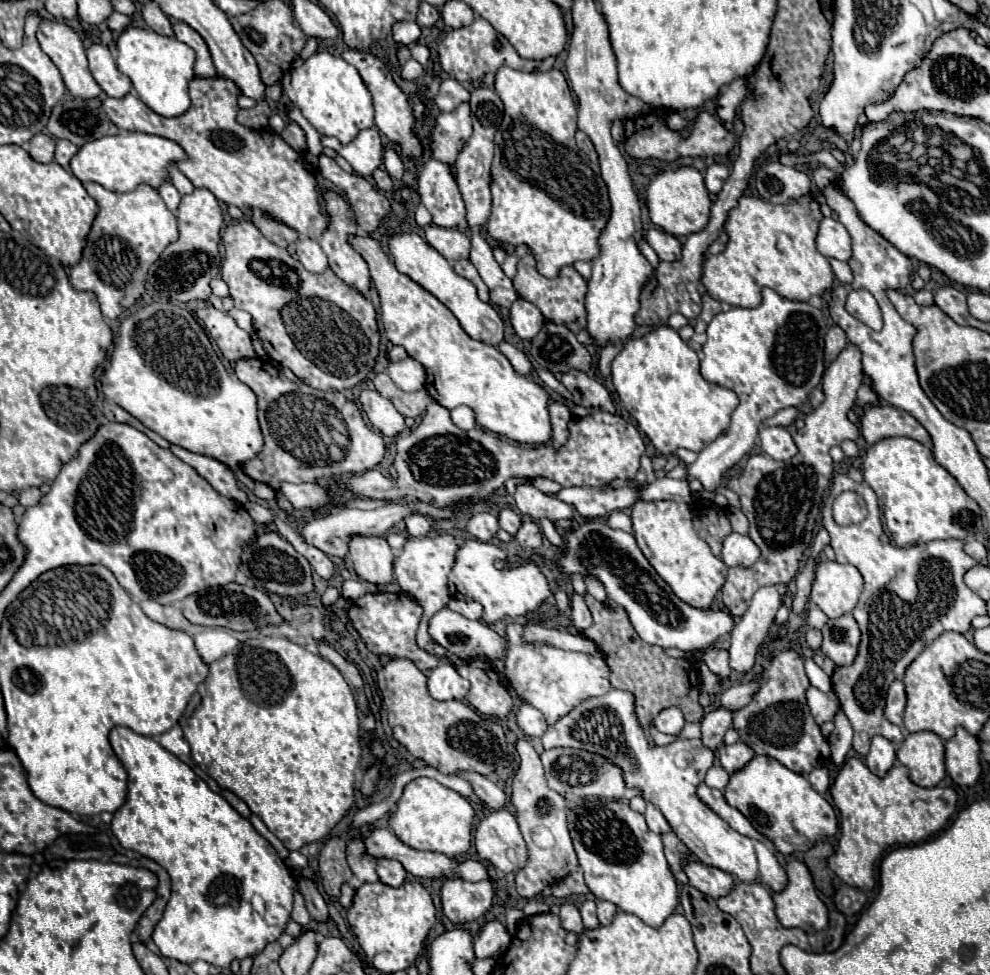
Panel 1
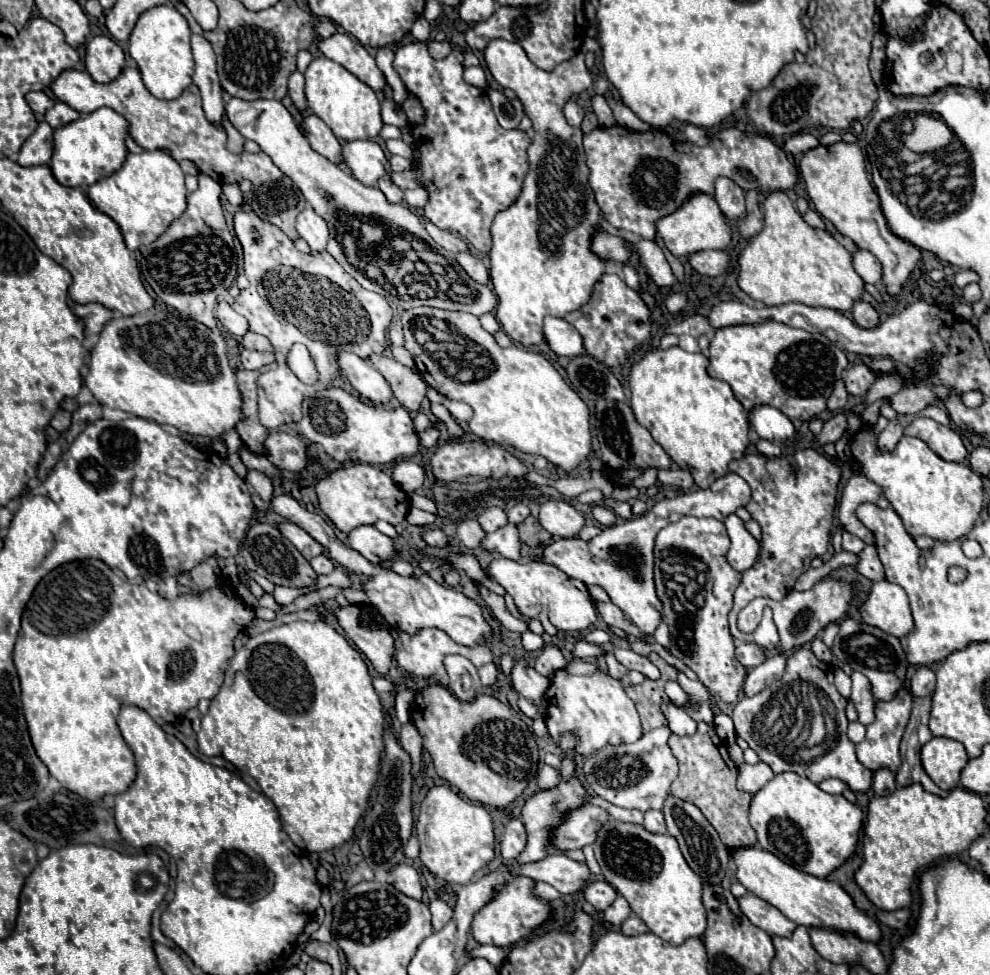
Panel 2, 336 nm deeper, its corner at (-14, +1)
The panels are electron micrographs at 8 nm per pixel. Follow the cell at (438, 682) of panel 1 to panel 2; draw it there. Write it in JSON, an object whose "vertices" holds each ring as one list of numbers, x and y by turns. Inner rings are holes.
{"vertices":[[447,655,445,667,449,673,449,685,447,685,449,691,457,695,461,701,471,701,481,687,481,681,473,663,461,655]]}

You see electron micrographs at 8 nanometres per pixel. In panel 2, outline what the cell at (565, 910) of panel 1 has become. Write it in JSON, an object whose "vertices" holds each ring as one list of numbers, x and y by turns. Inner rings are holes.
{"vertices":[[605,881,589,883,583,893,585,893,585,899,593,905,593,909,597,913,603,913,615,901,615,895,617,895,615,889,609,883,605,883]]}

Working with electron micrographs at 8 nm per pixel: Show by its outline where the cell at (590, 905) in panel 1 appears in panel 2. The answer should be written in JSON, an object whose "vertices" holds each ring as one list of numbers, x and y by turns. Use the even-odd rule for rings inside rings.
{"vertices":[[617,895,617,899,611,903,607,911,603,911,603,915,605,915,605,921,613,925,613,929,619,929,619,925,631,915,631,907,621,895]]}

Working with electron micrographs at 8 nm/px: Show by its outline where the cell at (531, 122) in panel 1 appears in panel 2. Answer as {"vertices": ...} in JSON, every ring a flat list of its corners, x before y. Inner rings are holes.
{"vertices":[[493,39,485,49,485,63,491,75,501,87,515,91,527,117,533,121,533,141,527,149,529,171,523,189,515,205,497,213,491,225,493,247,489,253,491,283,499,299,495,317,501,329,523,345,545,341,541,327,547,315,563,317,581,309,607,265,607,261,599,261,591,253,591,233,603,225,605,217,599,205,595,205,595,193,591,193,583,133,567,125,563,117,563,105,593,85,583,59,585,55,577,53,557,65,553,73,547,73,531,63,517,43]]}

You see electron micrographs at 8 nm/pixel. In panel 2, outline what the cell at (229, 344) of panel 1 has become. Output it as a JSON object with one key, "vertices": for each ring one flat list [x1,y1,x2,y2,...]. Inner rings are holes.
{"vertices":[[221,301,221,303,217,305,215,317,217,317,219,323,225,327,225,331,229,331,231,335,235,335,237,339,241,339,241,337,249,331,247,319,245,319,243,315,239,315,237,311,233,311,233,307,231,307,227,301]]}

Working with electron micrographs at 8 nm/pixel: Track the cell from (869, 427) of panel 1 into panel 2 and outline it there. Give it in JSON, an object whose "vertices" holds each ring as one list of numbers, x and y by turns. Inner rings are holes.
{"vertices":[[917,417,905,429,905,435,913,435,913,437,923,439,945,461,961,463,967,457,967,449,963,445,961,437,951,427,939,425,933,419,921,419,921,417]]}

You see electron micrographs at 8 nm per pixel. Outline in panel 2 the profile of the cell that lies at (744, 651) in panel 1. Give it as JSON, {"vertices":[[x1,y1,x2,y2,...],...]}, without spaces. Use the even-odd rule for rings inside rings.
{"vertices":[[741,643,737,645,737,659,743,667,747,669,753,669,757,665,761,665,765,661,765,653,763,649,757,645,757,643]]}

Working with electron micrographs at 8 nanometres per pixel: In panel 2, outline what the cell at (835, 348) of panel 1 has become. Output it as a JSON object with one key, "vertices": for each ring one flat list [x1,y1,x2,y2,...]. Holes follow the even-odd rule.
{"vertices":[[855,301,853,305,853,321,859,325,859,327,865,327,865,329,873,329,879,325,879,315,877,311,865,303,865,301]]}

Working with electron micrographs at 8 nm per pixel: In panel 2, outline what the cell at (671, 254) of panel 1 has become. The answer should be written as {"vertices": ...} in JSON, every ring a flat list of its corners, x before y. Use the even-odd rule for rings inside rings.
{"vertices":[[697,251,689,255,689,265,701,275,721,275,729,265,729,255,725,251]]}

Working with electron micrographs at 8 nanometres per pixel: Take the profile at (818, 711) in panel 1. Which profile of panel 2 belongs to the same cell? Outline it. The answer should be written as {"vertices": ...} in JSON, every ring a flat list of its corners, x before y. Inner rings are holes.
{"vertices":[[853,673,851,679,853,679,853,691,851,691,849,701,853,701,853,705,855,705,857,713,859,713,859,721,867,727,875,719,875,715,873,715,875,697,873,697,871,685,869,685,869,681,867,681,867,677,863,673]]}

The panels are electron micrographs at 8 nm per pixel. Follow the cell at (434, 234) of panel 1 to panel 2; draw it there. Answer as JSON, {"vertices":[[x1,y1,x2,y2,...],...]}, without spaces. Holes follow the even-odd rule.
{"vertices":[[431,221,425,223,425,229,427,229,427,233,431,235,431,239,433,239,439,247,443,247,445,251,449,251,449,253,469,251,467,243,463,243,459,237,455,237,455,233,451,233,451,231,443,231,443,229,435,227]]}

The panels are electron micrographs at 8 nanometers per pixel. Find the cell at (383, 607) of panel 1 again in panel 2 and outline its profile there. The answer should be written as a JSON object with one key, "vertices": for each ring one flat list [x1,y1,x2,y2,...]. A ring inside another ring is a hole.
{"vertices":[[421,629,419,633,403,633,399,631,397,633,397,645,395,645,395,659,399,663,401,669,405,669,407,673,411,675,417,675,417,677,425,677,425,679,433,679,441,685,447,685,447,671,445,671,445,665,443,665,443,659,451,653,457,653,457,655,463,655,467,657,471,663,475,663,475,667,483,667,485,663,491,661,491,649,489,647,463,647,463,645,457,645,455,641,451,641,451,637,447,637,447,633,443,633,441,629]]}

